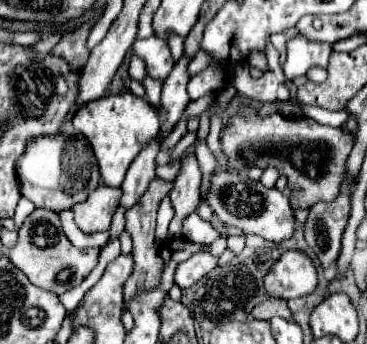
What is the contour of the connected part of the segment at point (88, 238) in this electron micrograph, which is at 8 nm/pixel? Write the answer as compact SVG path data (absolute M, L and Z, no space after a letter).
M61 211L57 213L63 225L63 233L67 235L67 239L79 247L79 249L87 249L87 247L103 247L109 241L109 233L83 233L75 221L73 221L73 213L71 211Z

